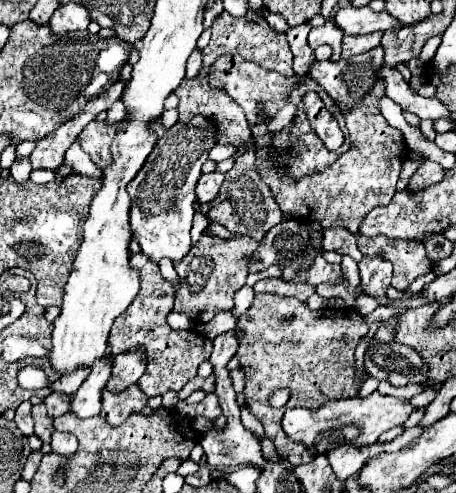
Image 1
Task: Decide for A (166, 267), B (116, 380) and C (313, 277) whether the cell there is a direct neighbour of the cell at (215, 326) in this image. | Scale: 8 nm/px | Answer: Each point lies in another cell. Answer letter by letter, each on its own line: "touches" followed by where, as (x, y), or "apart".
A: apart
B: apart
C: apart

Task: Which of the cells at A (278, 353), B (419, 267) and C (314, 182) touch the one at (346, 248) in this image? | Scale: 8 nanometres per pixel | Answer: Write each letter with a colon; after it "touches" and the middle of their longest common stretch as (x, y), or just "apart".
A: apart
B: touches (357, 245)
C: touches (343, 226)

